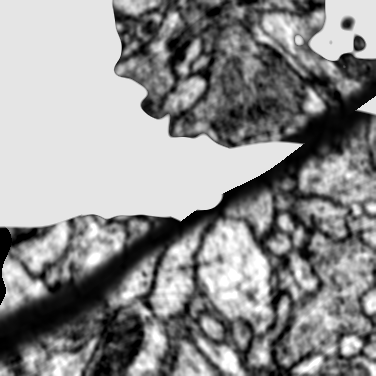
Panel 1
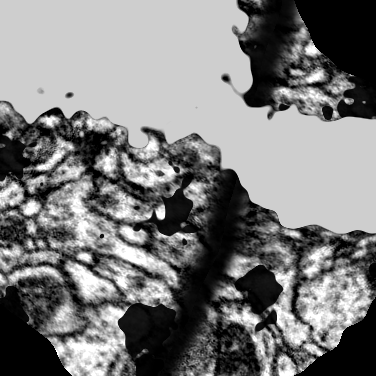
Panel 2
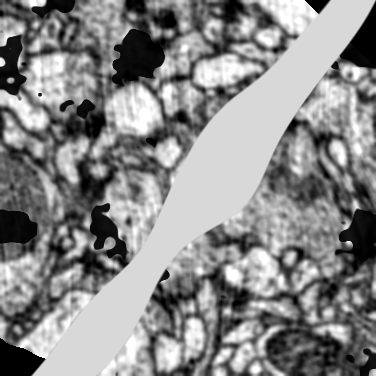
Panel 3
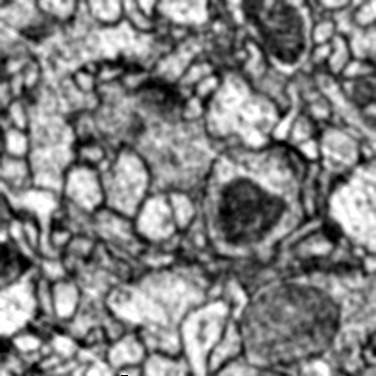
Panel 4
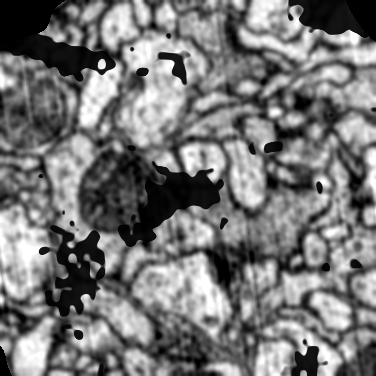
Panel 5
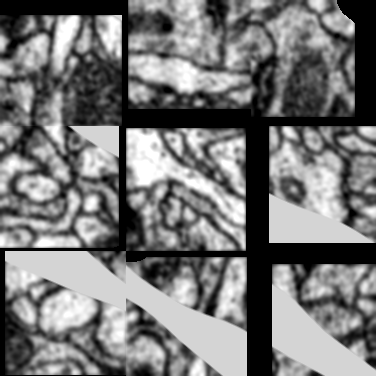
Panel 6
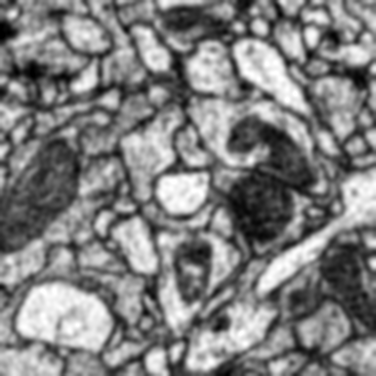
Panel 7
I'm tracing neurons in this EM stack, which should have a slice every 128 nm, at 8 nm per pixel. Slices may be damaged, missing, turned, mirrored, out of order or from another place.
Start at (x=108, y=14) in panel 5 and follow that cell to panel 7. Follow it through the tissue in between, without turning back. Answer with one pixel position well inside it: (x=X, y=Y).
(x=242, y=324)

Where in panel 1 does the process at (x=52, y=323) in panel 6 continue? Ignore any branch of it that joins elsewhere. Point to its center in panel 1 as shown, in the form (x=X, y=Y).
(x=234, y=275)

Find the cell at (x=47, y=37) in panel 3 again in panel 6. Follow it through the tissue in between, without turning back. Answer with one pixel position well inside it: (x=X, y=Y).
(x=312, y=139)

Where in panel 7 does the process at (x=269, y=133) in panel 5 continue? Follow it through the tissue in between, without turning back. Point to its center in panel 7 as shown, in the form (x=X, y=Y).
(x=134, y=235)

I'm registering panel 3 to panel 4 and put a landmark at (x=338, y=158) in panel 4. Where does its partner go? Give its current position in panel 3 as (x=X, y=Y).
(x=168, y=349)

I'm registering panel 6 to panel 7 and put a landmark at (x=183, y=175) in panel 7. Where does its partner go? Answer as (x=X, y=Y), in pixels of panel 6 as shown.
(x=69, y=334)

